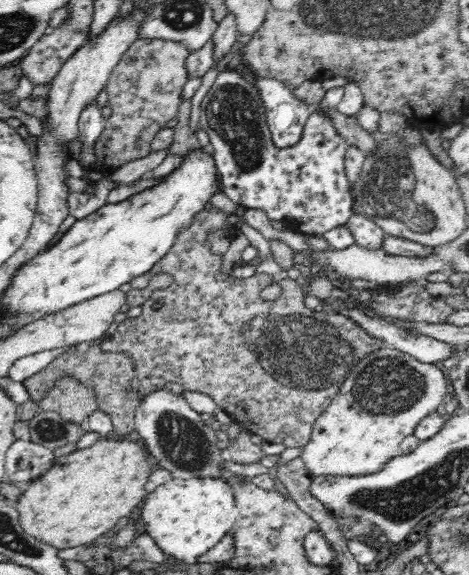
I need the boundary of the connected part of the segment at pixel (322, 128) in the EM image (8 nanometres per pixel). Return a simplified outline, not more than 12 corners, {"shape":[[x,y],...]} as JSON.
{"shape":[[258,87],[201,95],[223,193],[322,237],[354,211],[349,145],[309,114],[274,145]]}

